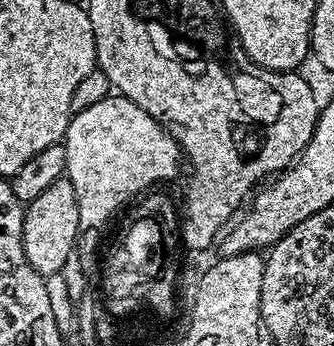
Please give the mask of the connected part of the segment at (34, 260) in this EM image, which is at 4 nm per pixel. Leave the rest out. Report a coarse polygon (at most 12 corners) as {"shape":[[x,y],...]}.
{"shape":[[56,179],[25,207],[23,249],[61,272],[81,227],[75,185]]}

